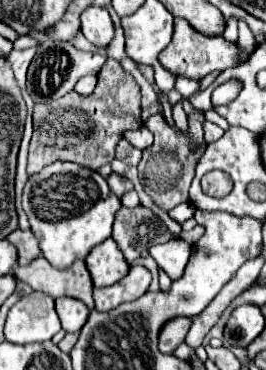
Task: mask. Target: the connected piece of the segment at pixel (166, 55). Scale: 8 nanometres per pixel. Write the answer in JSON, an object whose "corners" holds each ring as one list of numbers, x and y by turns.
{"corners":[[175,18,175,30,173,30,173,38,169,42,169,46,159,54,159,62,165,70,169,70,175,76,185,76,185,78,193,78,193,80,201,80,207,74,219,70,227,70,231,66,237,64,237,54,239,48,237,44,231,44,227,40,223,40,221,36,205,36,199,34,195,28,189,26,187,20,183,18]]}

